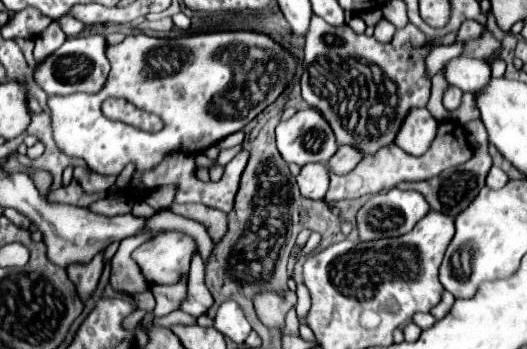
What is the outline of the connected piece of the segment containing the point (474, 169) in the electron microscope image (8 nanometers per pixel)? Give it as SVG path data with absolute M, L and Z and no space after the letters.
M472 120L472 122L466 122L464 128L466 128L468 134L472 134L472 148L474 148L474 156L468 162L464 162L464 164L456 166L456 168L444 170L440 176L424 180L424 182L402 182L402 184L398 184L398 188L402 188L402 190L420 192L426 198L426 202L430 204L430 210L448 214L452 218L456 218L464 208L468 208L468 204L484 188L486 174L488 174L488 170L492 166L492 156L488 152L488 134L484 130L484 124L480 120Z

